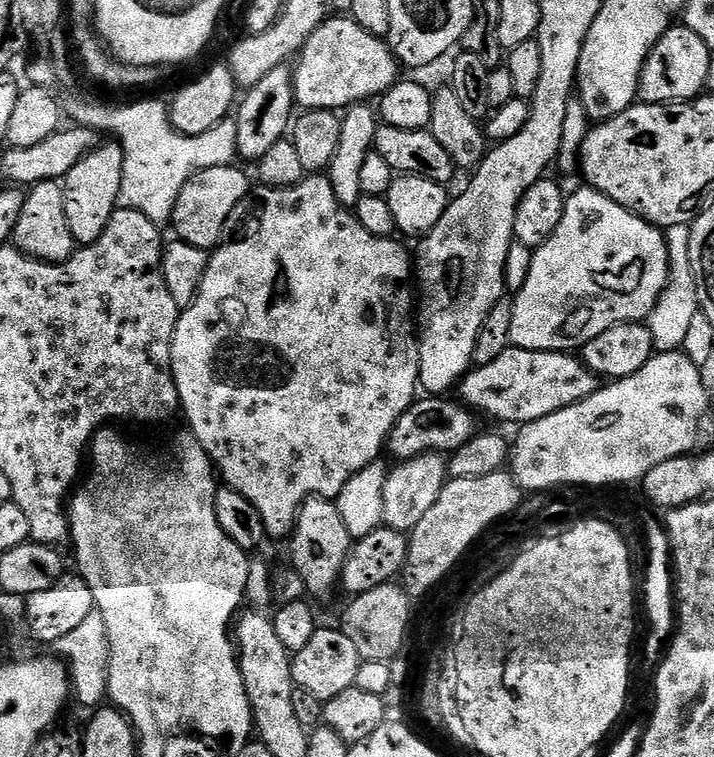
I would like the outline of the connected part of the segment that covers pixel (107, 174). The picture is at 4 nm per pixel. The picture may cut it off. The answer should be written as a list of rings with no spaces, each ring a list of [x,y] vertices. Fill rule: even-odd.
[[[97,143],[96,149],[86,154],[63,178],[64,201],[66,202],[66,222],[70,226],[70,234],[76,239],[77,245],[92,244],[102,238],[102,230],[116,213],[120,203],[122,190],[122,162],[124,149],[119,143]]]

